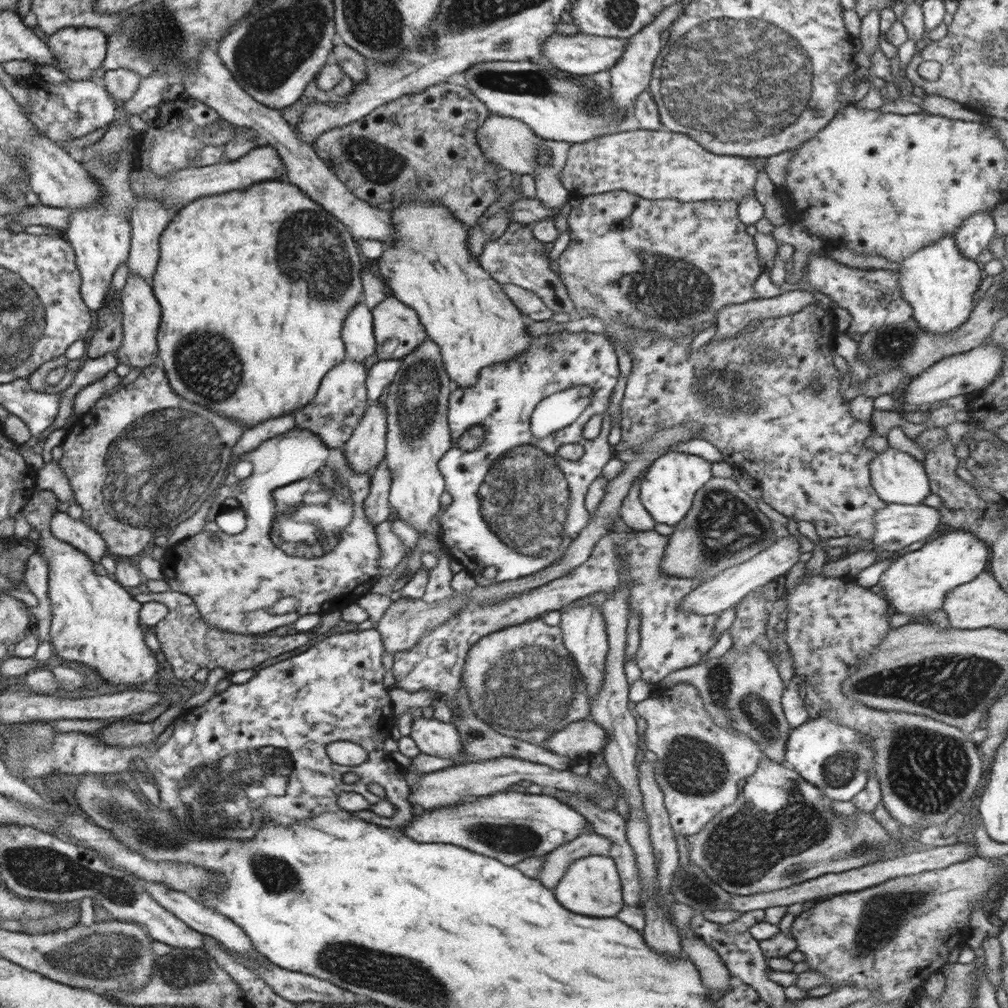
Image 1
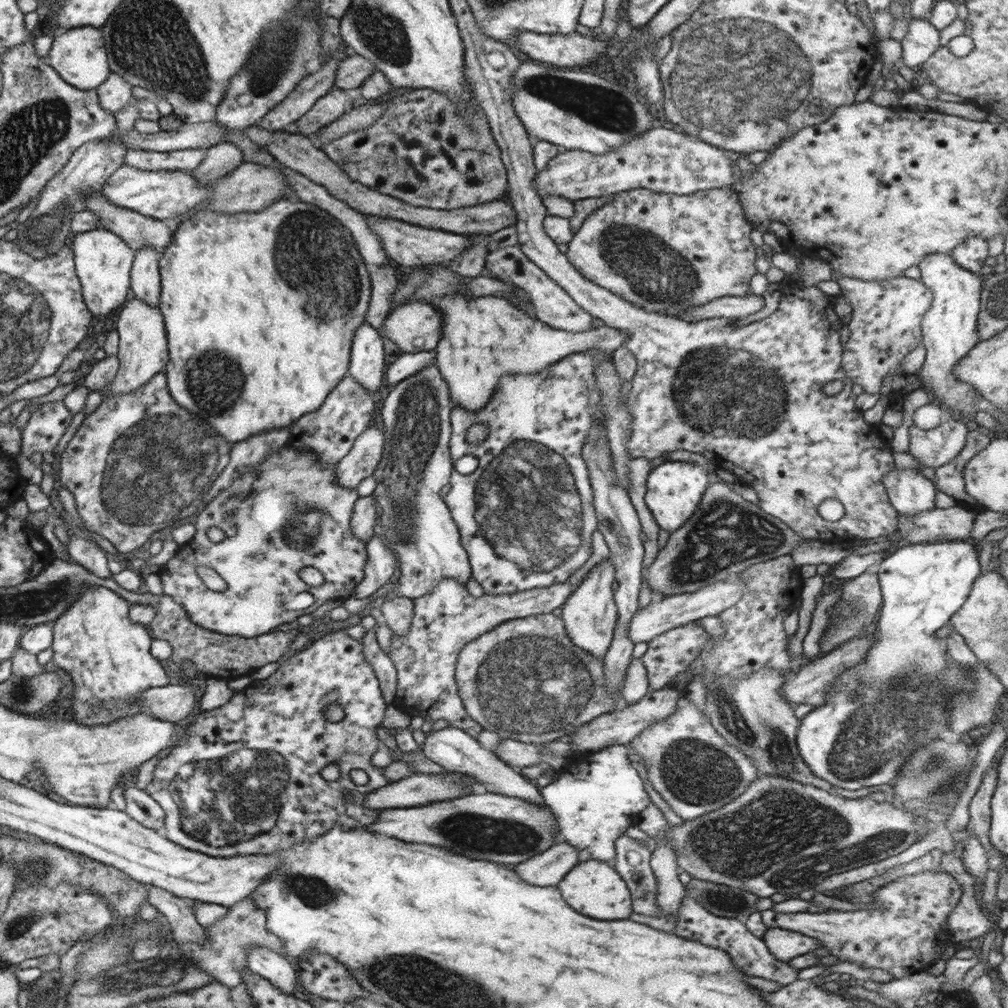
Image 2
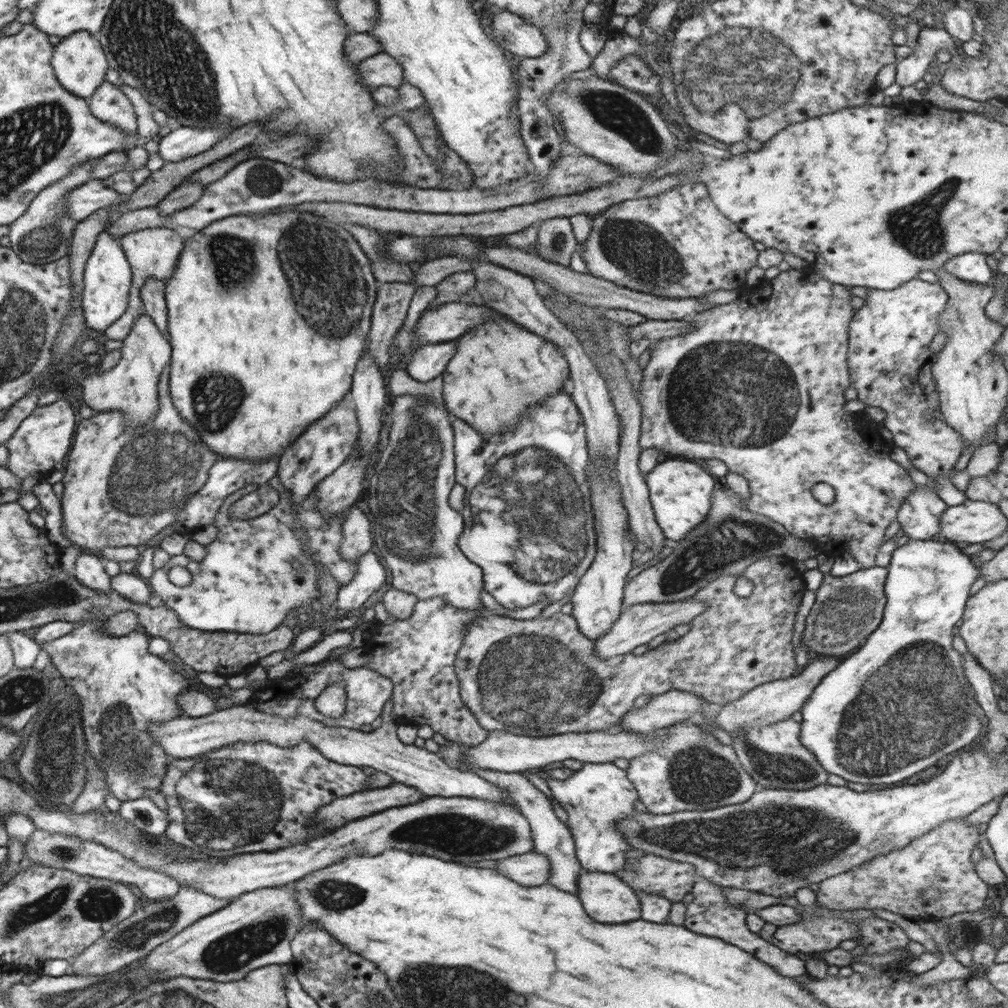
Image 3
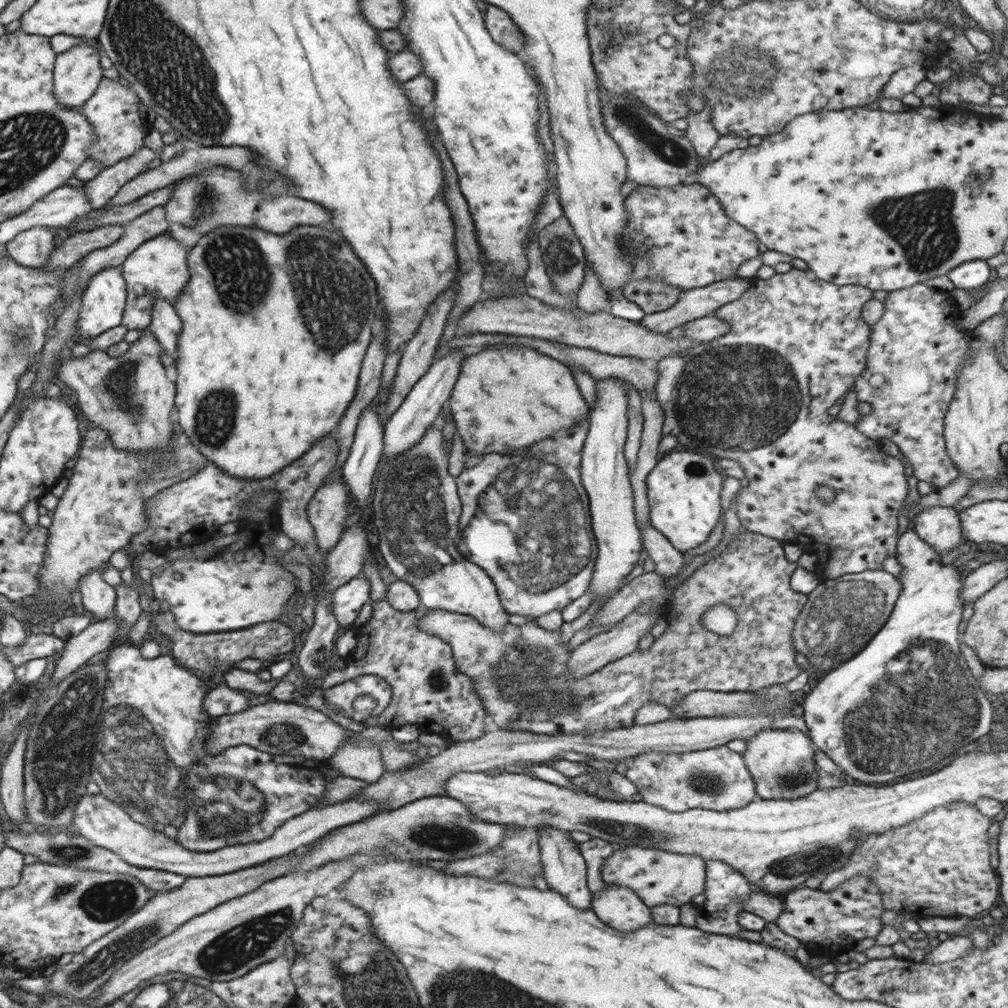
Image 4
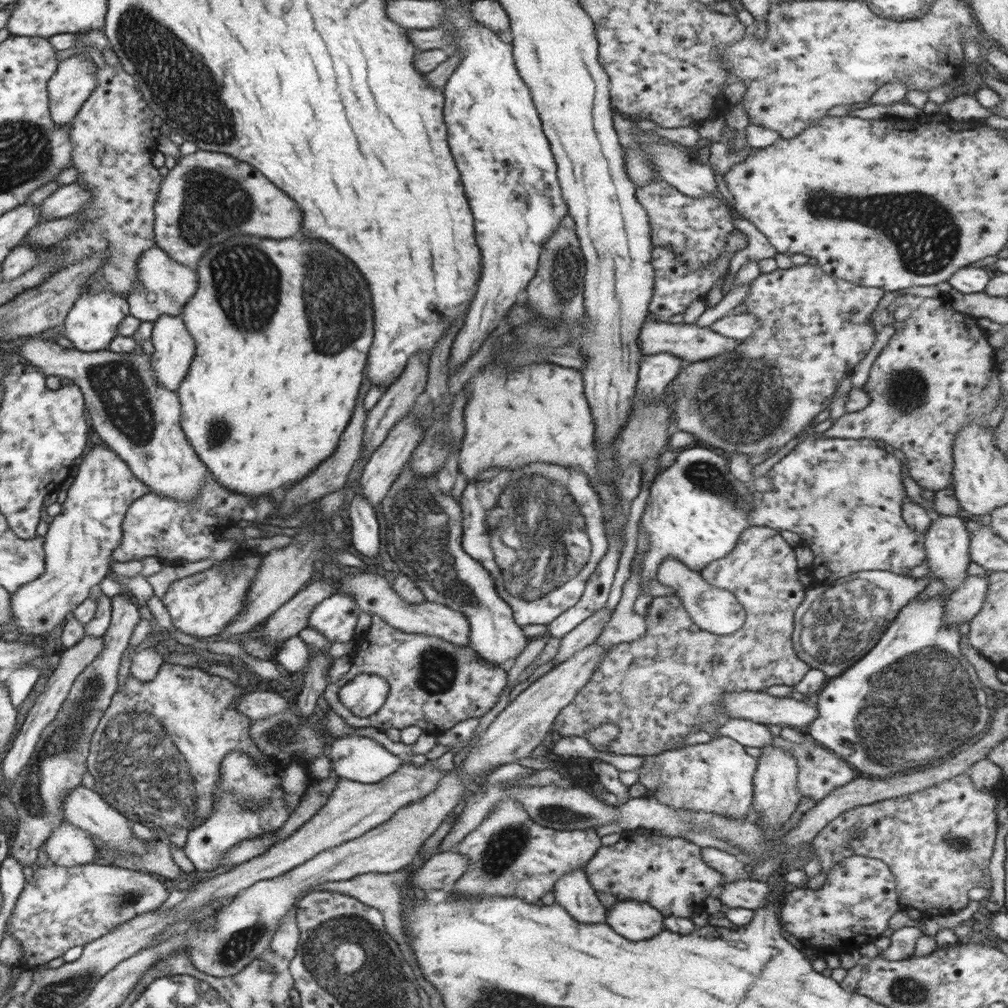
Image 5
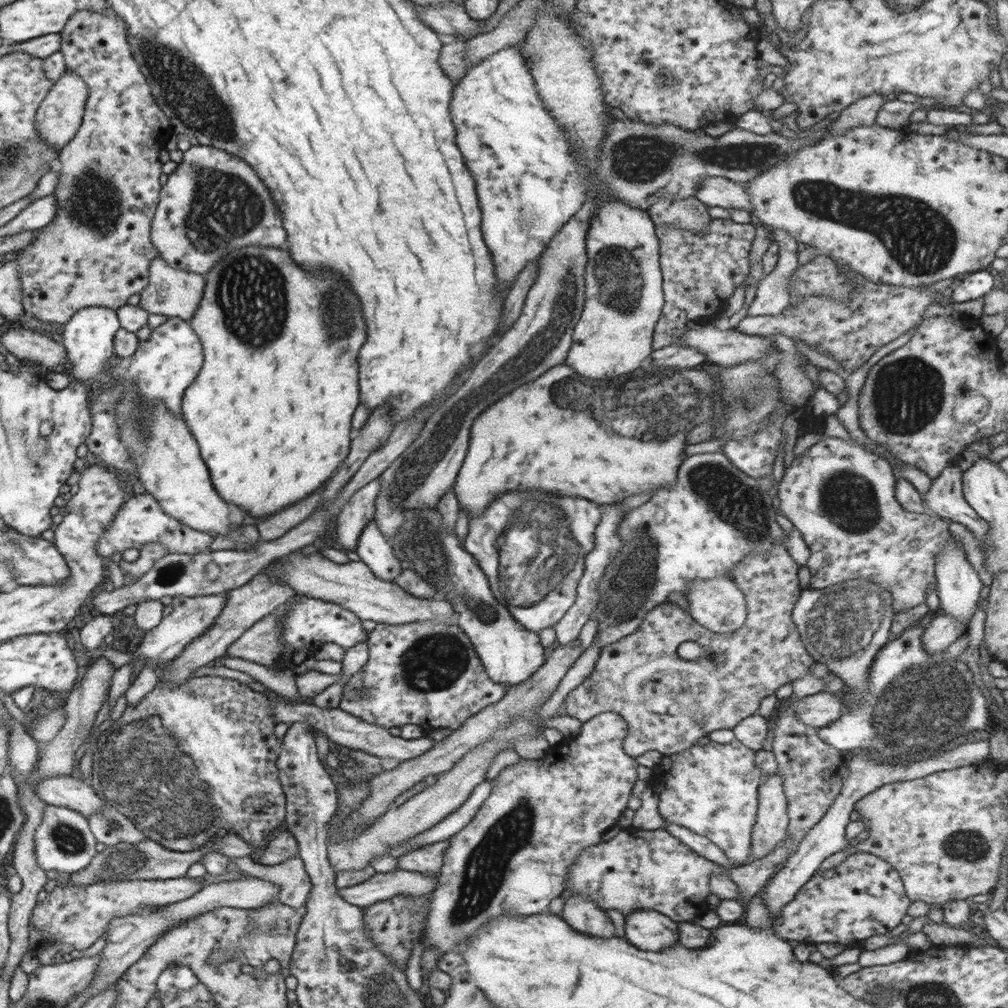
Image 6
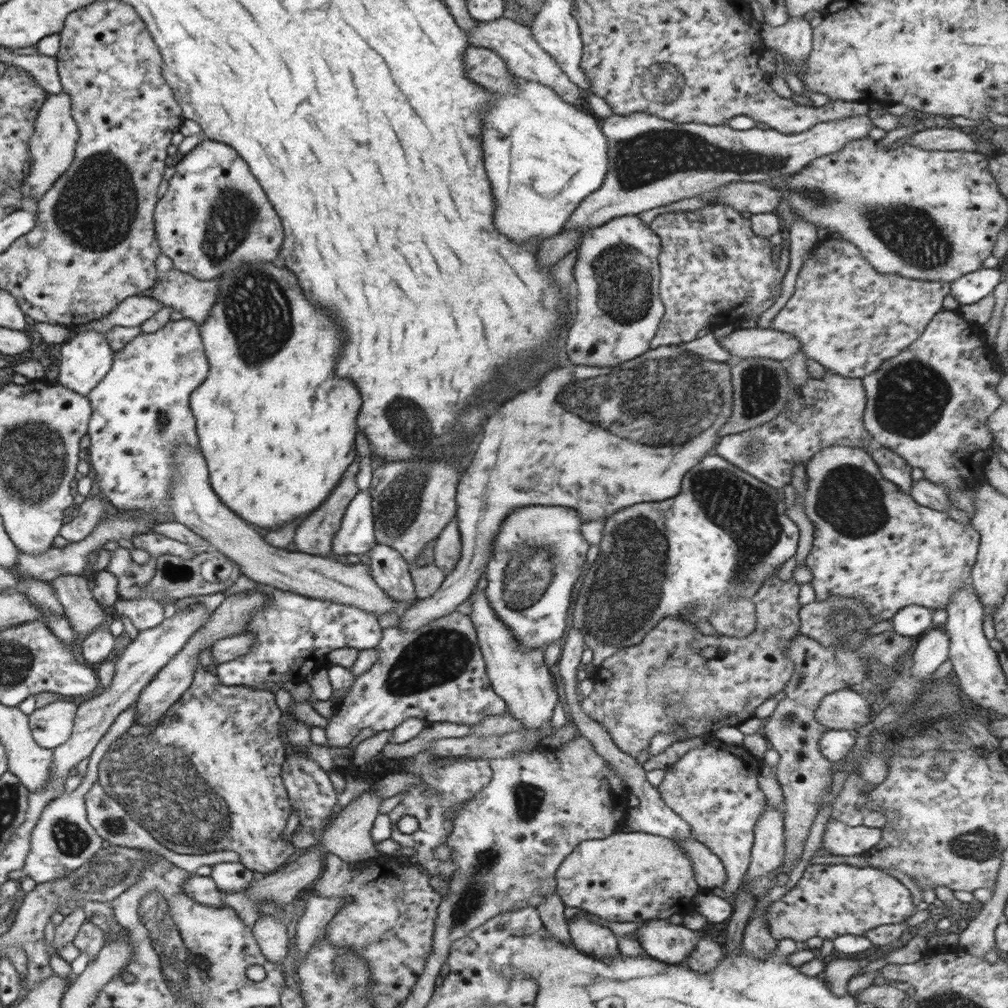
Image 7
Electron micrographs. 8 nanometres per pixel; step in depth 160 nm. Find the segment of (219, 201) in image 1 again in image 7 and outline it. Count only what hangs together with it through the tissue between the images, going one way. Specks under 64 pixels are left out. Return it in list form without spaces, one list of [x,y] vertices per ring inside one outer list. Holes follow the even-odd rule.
[[[268,262],[264,264],[242,264],[238,268],[226,271],[216,278],[218,281],[218,292],[215,296],[215,303],[210,309],[206,320],[200,324],[200,336],[205,348],[209,362],[209,369],[203,383],[189,396],[189,405],[195,418],[196,432],[199,440],[199,448],[209,470],[209,482],[212,490],[216,492],[221,502],[230,510],[234,510],[236,516],[263,529],[278,528],[284,522],[294,520],[296,516],[306,516],[308,512],[316,512],[328,496],[332,494],[332,488],[340,484],[340,474],[348,470],[348,466],[354,462],[356,452],[356,418],[360,410],[360,394],[356,386],[350,380],[338,378],[334,374],[336,360],[340,358],[342,344],[344,344],[344,332],[338,328],[338,324],[320,308],[316,308],[312,302],[304,298],[304,292],[292,276],[288,268],[280,268],[279,262]]]

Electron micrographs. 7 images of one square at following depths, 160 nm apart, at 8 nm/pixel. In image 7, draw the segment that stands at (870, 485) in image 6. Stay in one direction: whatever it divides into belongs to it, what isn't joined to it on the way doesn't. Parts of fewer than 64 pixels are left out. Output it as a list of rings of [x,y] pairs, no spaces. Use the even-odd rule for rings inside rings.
[[[840,445],[823,448],[822,451],[811,456],[805,467],[806,475],[808,475],[806,490],[802,494],[796,495],[795,502],[804,507],[808,520],[814,526],[812,548],[806,557],[805,565],[812,572],[812,580],[809,583],[815,590],[815,601],[828,600],[830,595],[840,595],[841,597],[850,597],[852,600],[860,600],[860,604],[876,618],[877,622],[891,619],[898,610],[912,605],[946,611],[950,600],[952,600],[952,593],[957,588],[963,587],[970,582],[971,570],[976,562],[978,547],[980,546],[980,534],[972,527],[971,523],[962,525],[962,523],[949,517],[948,512],[938,512],[935,509],[917,504],[910,495],[900,491],[896,484],[883,478],[880,468],[876,466],[876,461],[873,460],[873,456],[864,449]]]

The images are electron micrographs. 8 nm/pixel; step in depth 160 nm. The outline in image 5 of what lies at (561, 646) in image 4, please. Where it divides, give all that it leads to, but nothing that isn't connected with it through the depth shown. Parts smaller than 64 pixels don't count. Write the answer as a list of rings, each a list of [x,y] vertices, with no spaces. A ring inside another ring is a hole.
[[[752,526],[748,530],[744,530],[744,534],[740,536],[736,546],[722,558],[714,560],[710,564],[707,564],[699,573],[703,576],[703,579],[710,584],[718,588],[723,588],[732,591],[732,594],[735,594],[738,603],[743,606],[744,611],[746,612],[746,618],[744,624],[738,629],[738,632],[734,634],[720,636],[708,632],[702,632],[700,628],[694,627],[694,622],[690,618],[688,612],[681,602],[673,596],[662,596],[655,598],[648,608],[648,616],[645,618],[647,622],[647,631],[646,634],[639,638],[638,640],[633,640],[632,642],[622,642],[620,644],[612,645],[609,647],[609,651],[605,654],[605,657],[599,662],[598,668],[593,672],[591,679],[586,683],[577,693],[577,695],[572,699],[570,704],[567,704],[561,711],[560,714],[555,718],[555,722],[552,726],[552,732],[558,732],[561,736],[582,736],[586,737],[587,732],[604,724],[605,722],[613,722],[616,726],[619,726],[620,732],[617,734],[618,740],[612,743],[612,746],[608,748],[609,752],[612,754],[626,754],[626,755],[636,755],[636,756],[650,756],[655,755],[670,749],[679,749],[684,744],[686,736],[690,732],[697,732],[701,728],[701,724],[706,722],[706,720],[716,720],[719,722],[718,727],[724,725],[729,720],[727,714],[721,712],[721,698],[728,693],[742,692],[742,691],[764,691],[770,686],[776,686],[776,684],[782,684],[782,686],[794,686],[803,676],[811,669],[808,663],[805,663],[804,660],[800,660],[799,656],[795,652],[793,647],[793,642],[791,641],[791,636],[793,635],[794,630],[794,614],[796,609],[800,607],[802,601],[805,598],[805,587],[798,580],[798,573],[800,569],[796,564],[796,555],[794,553],[794,548],[789,546],[786,543],[786,540],[782,538],[778,531],[760,526]],[[363,571],[362,573],[343,573],[339,577],[339,587],[335,593],[348,593],[360,612],[370,615],[381,616],[390,626],[408,634],[421,634],[437,636],[447,640],[456,646],[469,646],[470,625],[465,614],[450,609],[442,604],[425,601],[421,604],[412,605],[398,596],[391,587],[391,577],[381,576],[376,573]],[[714,656],[719,656],[718,660],[720,663],[717,667],[712,667],[712,658]]]

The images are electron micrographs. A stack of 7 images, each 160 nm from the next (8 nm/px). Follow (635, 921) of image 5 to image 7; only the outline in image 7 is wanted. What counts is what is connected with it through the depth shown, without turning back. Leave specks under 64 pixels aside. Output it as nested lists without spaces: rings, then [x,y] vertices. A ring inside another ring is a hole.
[[[666,919],[644,921],[635,930],[637,940],[646,955],[668,964],[683,964],[690,958],[702,935],[681,925],[666,922]],[[688,956],[688,958],[686,958]]]

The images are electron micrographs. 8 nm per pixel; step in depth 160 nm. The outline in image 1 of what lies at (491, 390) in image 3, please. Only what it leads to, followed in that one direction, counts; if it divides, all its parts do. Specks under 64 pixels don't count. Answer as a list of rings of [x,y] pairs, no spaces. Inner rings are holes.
[[[416,201],[398,203],[391,211],[391,217],[393,220],[393,229],[395,230],[395,241],[393,245],[385,248],[385,251],[380,255],[376,268],[379,270],[378,273],[383,278],[383,281],[387,284],[390,294],[400,300],[400,302],[407,304],[410,308],[414,308],[417,312],[420,324],[427,332],[428,338],[432,339],[440,347],[445,371],[448,373],[454,386],[474,387],[478,382],[480,371],[493,364],[515,359],[518,355],[523,355],[523,352],[527,351],[528,347],[531,347],[536,338],[526,334],[526,328],[530,320],[519,311],[519,308],[516,308],[516,305],[503,291],[502,285],[497,280],[494,280],[484,268],[480,267],[480,264],[478,264],[479,259],[473,256],[469,247],[468,227],[464,226],[464,223],[458,220],[454,214],[451,214],[448,207],[434,201],[422,201],[420,204]]]

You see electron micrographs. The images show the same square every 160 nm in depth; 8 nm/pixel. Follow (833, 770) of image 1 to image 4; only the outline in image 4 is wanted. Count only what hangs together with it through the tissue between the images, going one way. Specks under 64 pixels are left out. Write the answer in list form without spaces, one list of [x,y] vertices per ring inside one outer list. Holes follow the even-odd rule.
[[[907,529],[902,536],[898,537],[897,555],[895,556],[901,564],[901,572],[896,576],[902,585],[902,590],[898,595],[898,600],[892,613],[885,621],[884,626],[867,642],[859,653],[843,662],[836,669],[824,676],[812,690],[807,691],[807,696],[803,708],[803,718],[808,727],[811,743],[815,744],[834,764],[847,773],[849,777],[857,781],[882,784],[898,778],[898,776],[916,776],[916,772],[928,772],[928,768],[940,768],[940,764],[948,764],[952,756],[956,756],[956,748],[964,748],[970,741],[980,740],[981,736],[988,736],[988,731],[992,728],[992,704],[988,701],[985,691],[979,686],[978,679],[971,673],[964,655],[959,649],[961,641],[958,635],[958,628],[962,622],[963,608],[960,606],[960,591],[963,587],[965,570],[953,565],[941,563],[939,552],[930,544],[923,542],[916,531]]]

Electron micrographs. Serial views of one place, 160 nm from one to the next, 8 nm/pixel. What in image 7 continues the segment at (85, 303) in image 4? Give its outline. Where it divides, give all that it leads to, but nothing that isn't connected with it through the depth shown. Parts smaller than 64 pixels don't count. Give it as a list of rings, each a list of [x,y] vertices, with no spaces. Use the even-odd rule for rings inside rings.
[[[94,329],[79,333],[74,331],[69,340],[63,342],[60,352],[58,384],[84,396],[106,376],[115,355],[106,340],[106,333],[96,332]]]

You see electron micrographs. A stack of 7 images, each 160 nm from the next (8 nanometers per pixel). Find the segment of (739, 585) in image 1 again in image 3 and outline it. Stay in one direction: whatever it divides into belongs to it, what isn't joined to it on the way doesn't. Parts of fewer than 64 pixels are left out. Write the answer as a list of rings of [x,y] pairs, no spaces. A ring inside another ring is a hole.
[[[694,598],[680,600],[680,602],[662,602],[662,604],[646,603],[636,604],[623,610],[613,627],[604,636],[595,641],[596,654],[607,660],[613,656],[622,656],[632,653],[632,650],[641,644],[652,642],[656,636],[664,632],[673,633],[673,628],[678,624],[689,624],[696,616],[704,613],[704,602],[698,602]]]

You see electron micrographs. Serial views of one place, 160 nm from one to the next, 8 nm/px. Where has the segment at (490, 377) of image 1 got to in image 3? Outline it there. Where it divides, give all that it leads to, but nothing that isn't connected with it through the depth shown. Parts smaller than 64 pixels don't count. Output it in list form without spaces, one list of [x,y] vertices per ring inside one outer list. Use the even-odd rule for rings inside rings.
[[[562,387],[555,395],[548,395],[547,399],[542,401],[542,404],[532,406],[530,412],[526,416],[522,416],[516,426],[498,434],[498,436],[482,435],[468,423],[458,418],[452,418],[451,427],[454,435],[455,482],[466,489],[463,500],[464,510],[461,512],[465,530],[460,535],[457,544],[463,555],[483,570],[484,589],[488,594],[492,594],[504,609],[510,610],[527,608],[539,602],[547,602],[547,604],[551,605],[562,600],[566,592],[575,589],[578,581],[588,570],[597,553],[596,531],[594,530],[595,515],[592,512],[590,488],[586,484],[585,477],[585,472],[588,470],[587,466],[589,465],[585,424],[573,398]]]

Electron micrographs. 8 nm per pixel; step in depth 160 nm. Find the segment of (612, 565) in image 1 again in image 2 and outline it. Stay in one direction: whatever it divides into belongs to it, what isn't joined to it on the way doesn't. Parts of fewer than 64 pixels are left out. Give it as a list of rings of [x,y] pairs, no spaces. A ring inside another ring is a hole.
[[[443,578],[431,591],[428,591],[427,595],[413,600],[411,630],[409,630],[406,636],[393,634],[392,643],[387,651],[385,651],[397,670],[395,705],[406,710],[412,718],[422,716],[425,720],[433,720],[434,722],[440,719],[447,720],[450,727],[459,728],[466,734],[476,738],[484,728],[466,712],[463,700],[458,692],[455,677],[457,658],[463,646],[509,620],[552,613],[553,610],[562,607],[566,600],[568,600],[568,596],[574,591],[575,588],[566,580],[561,583],[552,584],[549,587],[538,587],[511,595],[489,595],[484,593],[480,598],[474,598],[474,596],[468,593],[468,589],[455,578]],[[692,621],[665,630],[650,642],[647,642],[648,649],[640,659],[646,667],[649,688],[654,690],[663,689],[669,682],[673,682],[673,678],[676,678],[681,672],[684,674],[691,662],[705,648],[707,640],[709,640],[709,634],[705,631],[705,628],[698,621]]]

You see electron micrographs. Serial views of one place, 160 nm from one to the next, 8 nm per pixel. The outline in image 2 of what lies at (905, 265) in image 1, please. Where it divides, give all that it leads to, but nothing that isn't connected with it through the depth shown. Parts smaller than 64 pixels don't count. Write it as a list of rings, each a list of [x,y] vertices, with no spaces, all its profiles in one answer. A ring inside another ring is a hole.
[[[934,253],[924,257],[919,264],[921,281],[931,290],[931,305],[921,322],[922,344],[926,348],[925,361],[918,372],[923,387],[934,393],[934,402],[954,410],[968,425],[978,412],[973,403],[981,396],[971,385],[953,376],[953,368],[976,346],[979,340],[977,318],[983,277],[964,270],[951,253]]]

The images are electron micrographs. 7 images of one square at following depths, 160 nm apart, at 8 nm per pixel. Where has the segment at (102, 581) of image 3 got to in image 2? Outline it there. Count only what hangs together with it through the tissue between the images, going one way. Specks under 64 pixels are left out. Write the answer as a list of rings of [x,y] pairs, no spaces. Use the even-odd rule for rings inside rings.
[[[71,532],[69,537],[68,552],[78,565],[82,565],[85,569],[102,578],[112,576],[107,565],[110,556],[104,553],[102,548],[98,547],[95,542],[80,538]]]

